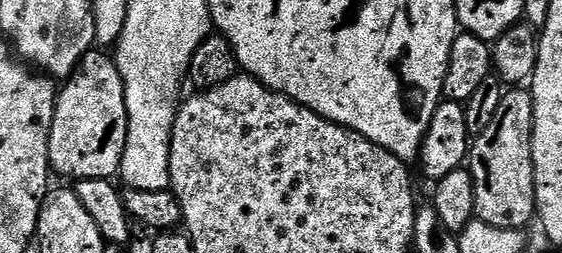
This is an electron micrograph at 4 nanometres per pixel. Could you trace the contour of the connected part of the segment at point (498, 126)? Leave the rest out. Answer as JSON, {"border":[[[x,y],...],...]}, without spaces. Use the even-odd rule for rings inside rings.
{"border":[[[510,89],[503,94],[500,105],[496,109],[496,117],[492,117],[492,125],[488,125],[488,129],[484,129],[484,133],[480,133],[473,140],[470,153],[468,156],[468,170],[472,181],[474,182],[474,213],[477,222],[487,223],[496,229],[504,229],[505,231],[522,231],[529,225],[530,219],[535,218],[536,208],[536,189],[534,188],[534,162],[532,161],[532,129],[534,128],[534,102],[530,96],[529,90],[526,89]]]}

